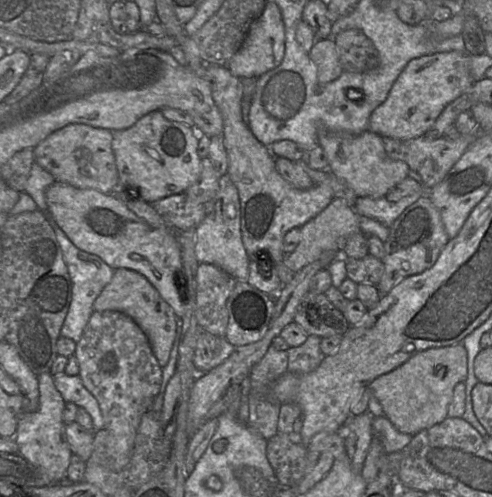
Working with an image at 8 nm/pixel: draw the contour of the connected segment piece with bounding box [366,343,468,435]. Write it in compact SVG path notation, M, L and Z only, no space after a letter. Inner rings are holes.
M461 344L417 352L394 370L379 376L366 389L381 403L385 416L402 433L415 435L448 417L448 406L457 383L467 378L467 350Z

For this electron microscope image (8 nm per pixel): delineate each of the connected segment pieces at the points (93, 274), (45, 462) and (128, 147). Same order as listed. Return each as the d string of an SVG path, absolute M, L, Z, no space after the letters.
M47 211L44 213L47 221L55 231L72 283L72 299L60 335L65 338L70 338L78 343L92 313L94 312L94 301L111 281L115 270L100 257L77 248L64 231L57 225L52 216Z
M47 372L37 376L39 382L39 407L31 413L23 413L16 430L16 442L22 457L47 474L51 480L67 480L66 474L72 451L65 436L62 416L66 402L57 390L53 376Z
M154 110L142 116L129 128L113 131L112 149L116 159L118 186L123 187L129 193L138 194L128 194L130 198L139 198L147 203L184 193L195 183L200 174L201 158L197 153L198 143L199 136L196 128L166 119L161 110Z

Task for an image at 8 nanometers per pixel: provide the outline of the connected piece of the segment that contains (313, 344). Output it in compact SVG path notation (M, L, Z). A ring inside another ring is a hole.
M308 336L300 346L289 347L287 372L305 374L314 371L326 358L320 349L322 338Z

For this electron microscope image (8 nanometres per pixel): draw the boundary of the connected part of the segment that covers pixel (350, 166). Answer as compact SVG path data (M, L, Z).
M321 126L318 143L326 154L329 170L345 181L358 197L384 197L395 185L409 176L407 163L391 159L385 151L383 138L368 130L353 135L331 131Z

